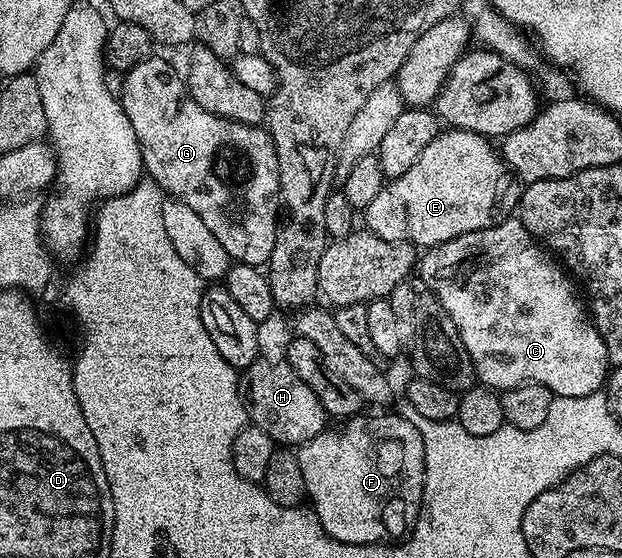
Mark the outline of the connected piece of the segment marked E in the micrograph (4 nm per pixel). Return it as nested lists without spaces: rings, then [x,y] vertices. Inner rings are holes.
[[[449,127],[442,130],[418,154],[418,162],[406,170],[396,180],[388,180],[382,190],[378,190],[378,198],[370,202],[362,210],[363,227],[386,242],[402,242],[411,244],[420,250],[438,246],[442,242],[450,242],[450,238],[458,238],[464,232],[486,230],[490,226],[500,224],[509,219],[517,211],[522,191],[521,181],[515,172],[504,163],[499,151],[492,149],[493,141],[476,132],[467,132],[461,128]]]

